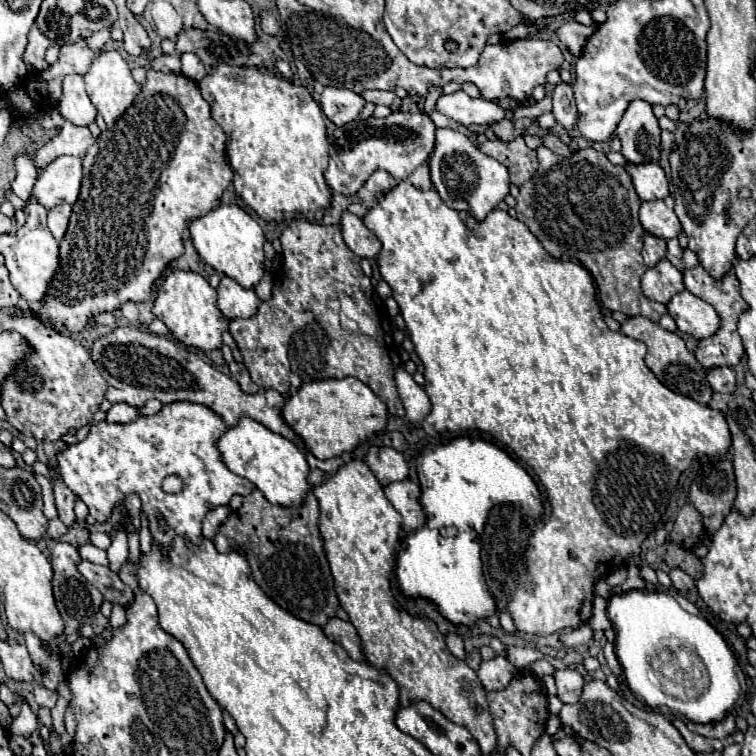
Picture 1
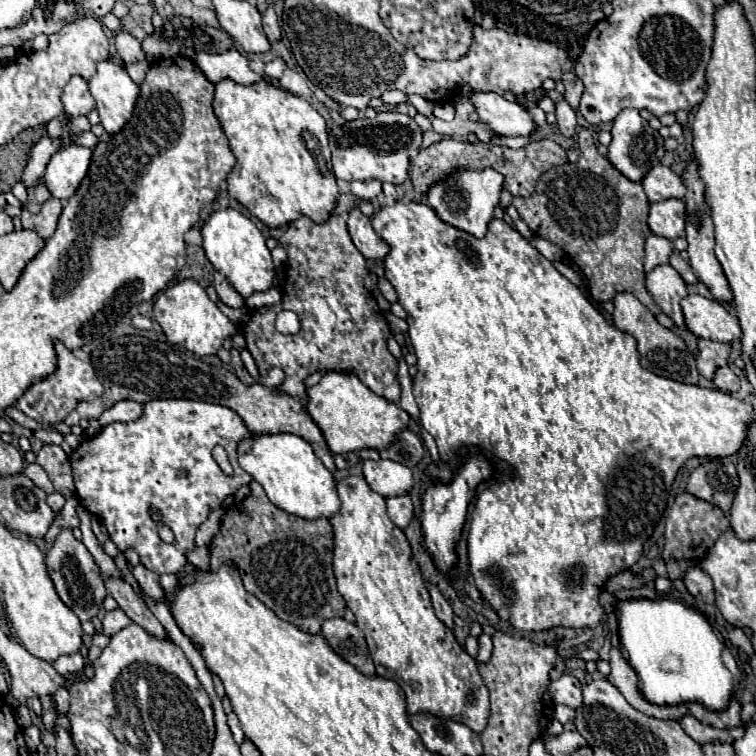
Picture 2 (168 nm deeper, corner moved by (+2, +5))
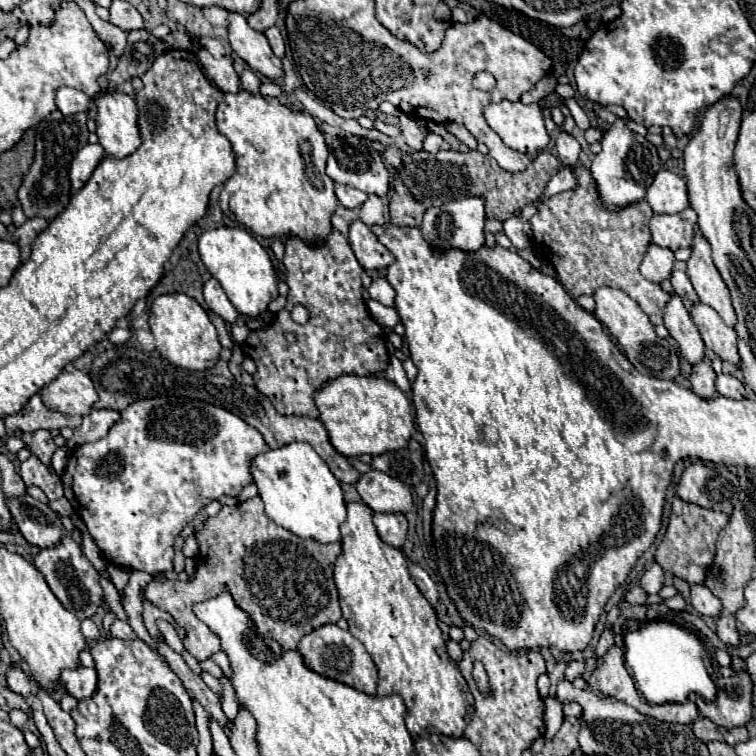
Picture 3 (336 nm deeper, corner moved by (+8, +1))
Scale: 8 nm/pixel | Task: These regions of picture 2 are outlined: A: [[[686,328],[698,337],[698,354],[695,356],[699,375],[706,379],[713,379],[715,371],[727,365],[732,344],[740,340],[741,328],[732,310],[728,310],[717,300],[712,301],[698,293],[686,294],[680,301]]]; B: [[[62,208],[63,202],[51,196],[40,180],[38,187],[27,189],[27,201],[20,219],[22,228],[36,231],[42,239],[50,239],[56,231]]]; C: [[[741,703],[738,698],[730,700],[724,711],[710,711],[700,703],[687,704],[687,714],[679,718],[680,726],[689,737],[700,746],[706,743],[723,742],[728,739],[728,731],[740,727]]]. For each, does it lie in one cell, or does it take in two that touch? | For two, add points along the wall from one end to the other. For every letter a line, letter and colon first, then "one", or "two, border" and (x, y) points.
A: two, border (698, 338), (712, 338), (731, 344)
B: two, border (51, 196), (35, 213), (23, 207)
C: two, border (687, 714), (689, 713), (704, 724), (727, 731)

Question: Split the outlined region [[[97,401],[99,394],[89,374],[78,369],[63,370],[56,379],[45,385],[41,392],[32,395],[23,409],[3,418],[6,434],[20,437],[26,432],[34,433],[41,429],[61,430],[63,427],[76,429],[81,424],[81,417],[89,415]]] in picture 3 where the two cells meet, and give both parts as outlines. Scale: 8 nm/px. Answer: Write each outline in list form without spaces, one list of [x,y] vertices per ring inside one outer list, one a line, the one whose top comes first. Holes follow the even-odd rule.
[[[78,369],[61,371],[56,379],[41,389],[43,403],[53,411],[67,415],[89,415],[99,401],[99,394],[89,374]]]
[[[41,392],[35,393],[18,413],[3,418],[7,436],[20,437],[29,432],[41,429],[61,430],[63,427],[76,429],[81,424],[79,415],[67,415],[60,411],[50,410],[43,403]]]

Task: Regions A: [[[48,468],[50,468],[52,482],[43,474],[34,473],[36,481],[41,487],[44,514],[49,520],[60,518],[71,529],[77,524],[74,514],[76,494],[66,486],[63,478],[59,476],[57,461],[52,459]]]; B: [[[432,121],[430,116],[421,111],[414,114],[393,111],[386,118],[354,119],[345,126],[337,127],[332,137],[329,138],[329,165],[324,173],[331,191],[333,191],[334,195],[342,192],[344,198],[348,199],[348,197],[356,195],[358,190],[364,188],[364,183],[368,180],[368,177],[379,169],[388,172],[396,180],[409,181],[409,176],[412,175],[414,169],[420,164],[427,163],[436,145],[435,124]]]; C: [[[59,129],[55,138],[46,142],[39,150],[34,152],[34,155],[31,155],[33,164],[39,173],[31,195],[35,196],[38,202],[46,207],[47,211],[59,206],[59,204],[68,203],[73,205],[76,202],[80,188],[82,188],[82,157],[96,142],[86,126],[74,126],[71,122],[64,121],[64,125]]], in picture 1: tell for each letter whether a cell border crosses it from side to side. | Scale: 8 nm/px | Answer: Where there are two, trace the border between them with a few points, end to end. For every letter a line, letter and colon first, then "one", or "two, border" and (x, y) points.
A: two, border (51, 482), (54, 499), (57, 516)
B: one
C: two, border (81, 157), (59, 156), (39, 173)

